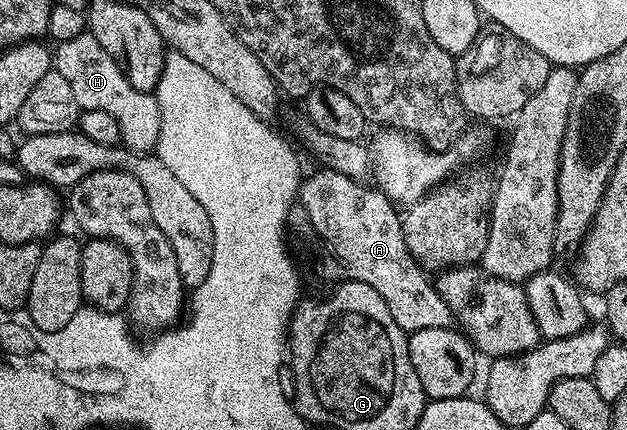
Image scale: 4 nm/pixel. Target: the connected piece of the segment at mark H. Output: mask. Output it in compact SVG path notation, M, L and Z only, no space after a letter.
M85 33L78 37L70 37L70 41L59 44L54 51L54 69L62 73L62 77L66 77L70 90L74 93L74 101L78 101L81 109L103 109L106 113L110 113L110 117L114 117L114 121L118 121L120 143L128 150L148 153L155 148L160 128L160 110L155 94L134 89L134 85L130 85L130 81L124 76L123 67L114 61L114 57L110 57L110 53L106 53L106 49L102 49L102 45L98 45L98 41L92 34Z

